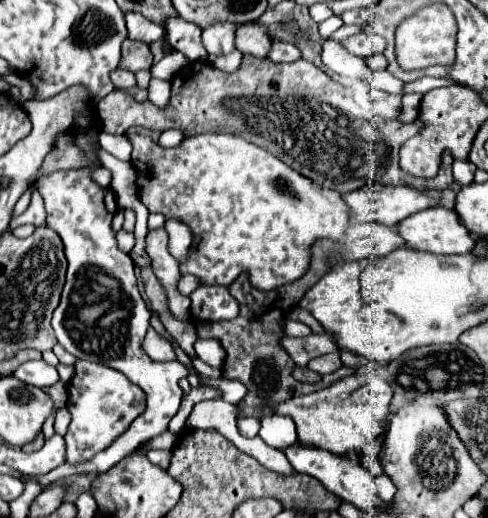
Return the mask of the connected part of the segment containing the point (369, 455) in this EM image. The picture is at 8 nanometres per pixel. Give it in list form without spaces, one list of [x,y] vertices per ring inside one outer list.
[[[384,428],[384,432],[382,432],[374,442],[370,442],[368,446],[362,448],[362,450],[364,450],[364,460],[362,460],[362,464],[364,464],[374,476],[380,476],[380,474],[382,474],[382,466],[380,466],[378,454],[380,454],[380,448],[382,448],[384,436],[386,436],[386,428]]]

